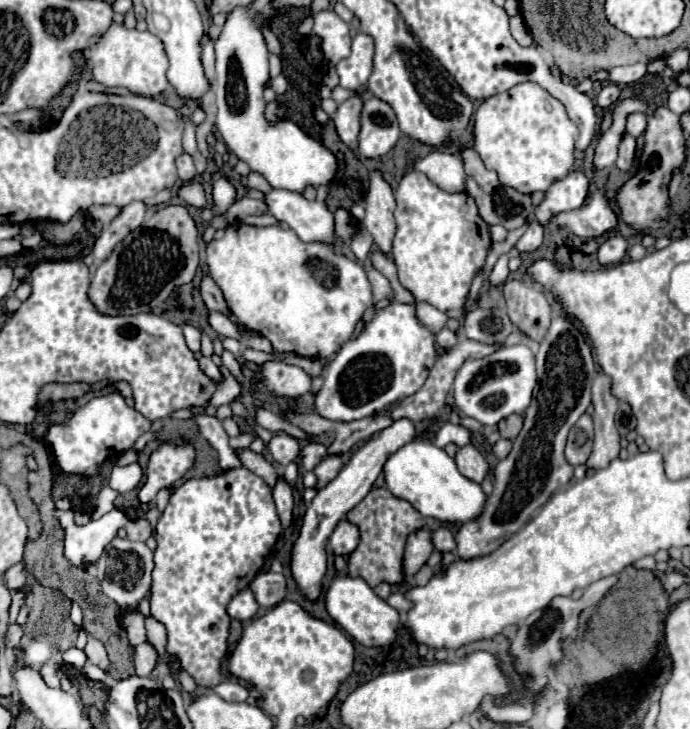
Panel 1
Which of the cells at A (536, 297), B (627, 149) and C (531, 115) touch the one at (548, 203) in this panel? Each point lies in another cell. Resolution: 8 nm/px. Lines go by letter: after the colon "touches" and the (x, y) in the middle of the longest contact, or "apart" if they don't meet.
A: apart
B: apart
C: touches (557, 178)

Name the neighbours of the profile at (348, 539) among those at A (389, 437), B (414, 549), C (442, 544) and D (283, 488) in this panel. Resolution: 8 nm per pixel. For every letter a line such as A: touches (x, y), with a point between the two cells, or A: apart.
A: touches (332, 531)
B: apart
C: apart
D: apart

